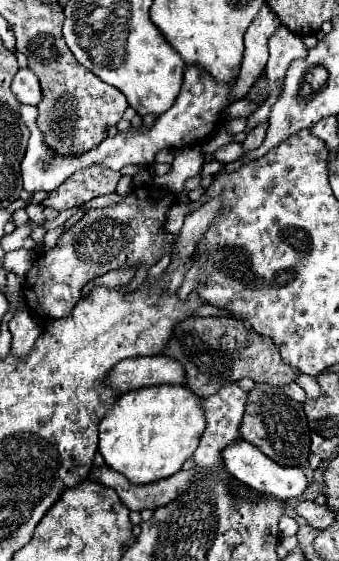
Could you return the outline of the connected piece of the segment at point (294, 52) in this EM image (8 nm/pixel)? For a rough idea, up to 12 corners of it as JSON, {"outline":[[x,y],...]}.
{"outline":[[277,26],[269,38],[267,96],[281,94],[293,60],[307,56],[301,36]]}

